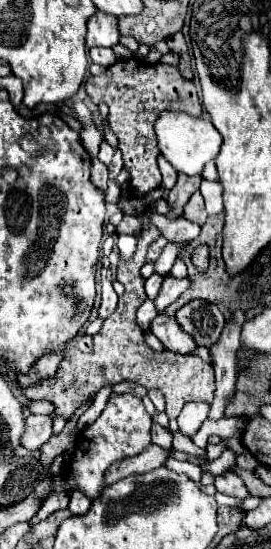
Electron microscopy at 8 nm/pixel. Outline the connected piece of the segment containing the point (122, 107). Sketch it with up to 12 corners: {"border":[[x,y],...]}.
{"border":[[117,61],[85,91],[109,107],[129,195],[161,187],[155,121],[203,107],[173,65]]}

